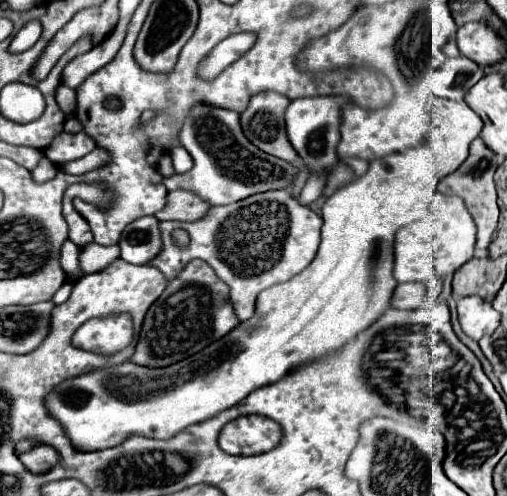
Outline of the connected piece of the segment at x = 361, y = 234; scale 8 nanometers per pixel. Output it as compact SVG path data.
M436 100L434 124L428 138L416 148L386 154L370 162L364 176L336 190L322 206L322 242L310 266L290 282L276 284L258 294L256 312L250 320L240 322L218 342L206 346L200 354L184 358L162 370L150 370L132 362L90 370L76 378L68 378L54 386L44 398L48 414L62 426L72 446L80 452L92 452L122 444L130 434L148 438L172 438L190 424L198 424L214 414L238 404L252 390L280 380L286 372L310 362L314 356L328 356L366 330L384 310L390 308L390 296L396 288L392 276L394 236L396 232L428 214L428 204L436 194L436 184L454 172L468 156L470 142L480 134L482 120L464 104L452 100Z

